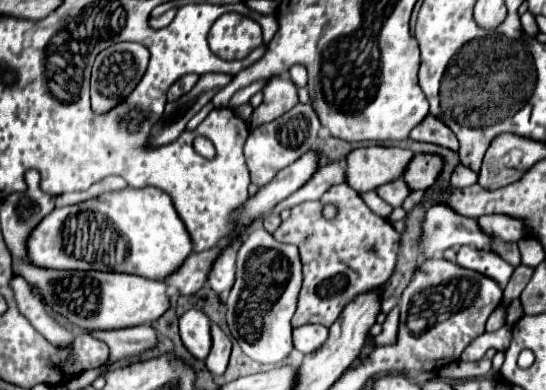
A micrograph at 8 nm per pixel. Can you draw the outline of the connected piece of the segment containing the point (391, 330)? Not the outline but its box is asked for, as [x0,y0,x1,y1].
[375,307,400,345]

